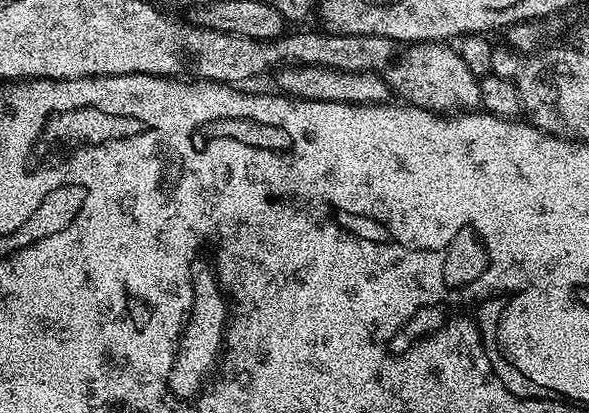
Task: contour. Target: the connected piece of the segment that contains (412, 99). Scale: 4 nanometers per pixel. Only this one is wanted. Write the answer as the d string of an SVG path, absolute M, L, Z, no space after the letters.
M450 43L408 44L405 52L407 56L396 55L385 69L387 85L402 103L440 114L471 110L480 103L480 77L475 76L473 71L465 66L461 54Z

